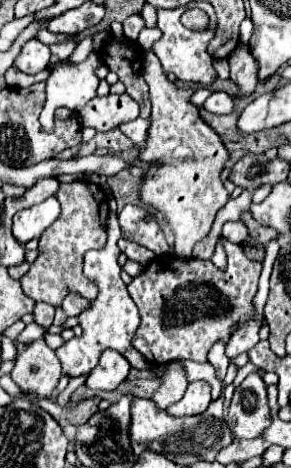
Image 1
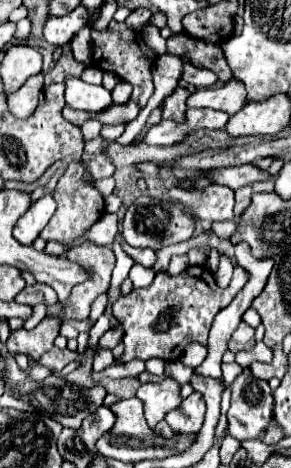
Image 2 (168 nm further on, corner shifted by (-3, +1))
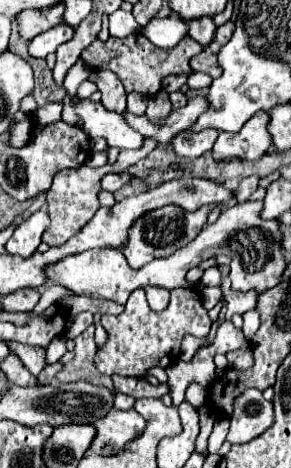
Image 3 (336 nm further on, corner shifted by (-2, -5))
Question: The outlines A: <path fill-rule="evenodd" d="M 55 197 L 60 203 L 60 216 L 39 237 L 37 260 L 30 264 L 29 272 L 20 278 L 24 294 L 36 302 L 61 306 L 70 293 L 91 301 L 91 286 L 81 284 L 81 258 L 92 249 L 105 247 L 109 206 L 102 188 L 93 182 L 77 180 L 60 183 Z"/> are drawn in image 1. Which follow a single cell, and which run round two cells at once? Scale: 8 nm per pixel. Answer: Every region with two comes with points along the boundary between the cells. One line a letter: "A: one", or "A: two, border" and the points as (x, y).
A: one

